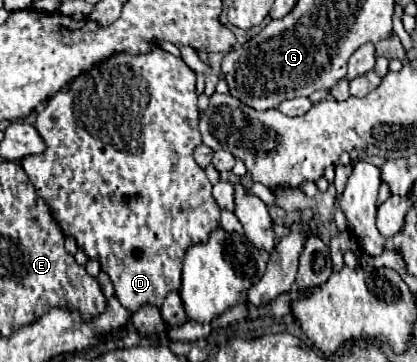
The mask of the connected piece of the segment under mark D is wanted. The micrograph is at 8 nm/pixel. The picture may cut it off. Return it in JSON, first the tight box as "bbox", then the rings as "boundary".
{"bbox":[20,49,220,313],"boundary":[[[152,49],[148,53],[140,53],[140,55],[130,55],[126,51],[116,53],[116,59],[104,59],[100,63],[96,63],[92,69],[84,71],[82,75],[78,75],[76,79],[72,79],[66,87],[66,91],[58,91],[56,95],[52,95],[44,109],[38,113],[36,119],[36,129],[40,133],[40,137],[46,143],[46,151],[40,155],[28,155],[20,161],[22,169],[26,171],[26,175],[30,177],[32,185],[36,187],[38,195],[48,203],[48,207],[54,213],[54,219],[60,223],[64,235],[74,235],[78,247],[82,247],[86,251],[86,255],[90,259],[98,259],[102,265],[102,271],[106,271],[114,283],[116,289],[116,297],[120,299],[120,303],[130,311],[136,313],[142,305],[156,305],[160,307],[164,297],[170,291],[178,291],[180,289],[180,265],[184,259],[184,253],[190,245],[194,243],[202,243],[208,239],[208,233],[212,229],[218,227],[220,221],[220,207],[212,197],[212,183],[208,181],[204,169],[200,169],[200,165],[196,165],[192,153],[194,147],[202,143],[200,133],[198,133],[198,93],[196,93],[196,75],[194,71],[182,61],[182,57],[174,57],[170,53],[166,53],[164,49]]]}

